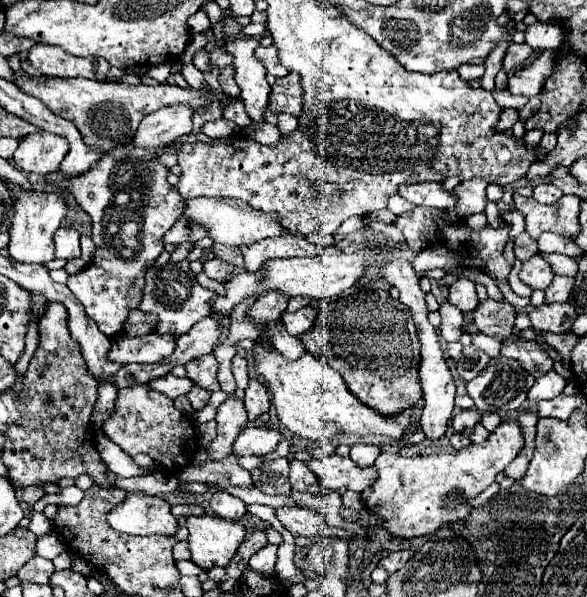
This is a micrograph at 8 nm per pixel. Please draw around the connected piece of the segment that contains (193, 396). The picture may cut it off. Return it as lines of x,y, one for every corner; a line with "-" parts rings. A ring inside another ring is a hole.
194,385
192,391
186,397
190,399
190,403
194,405
196,411
202,411
208,405
208,401
210,401
210,393
204,391
204,389
198,389
198,385

